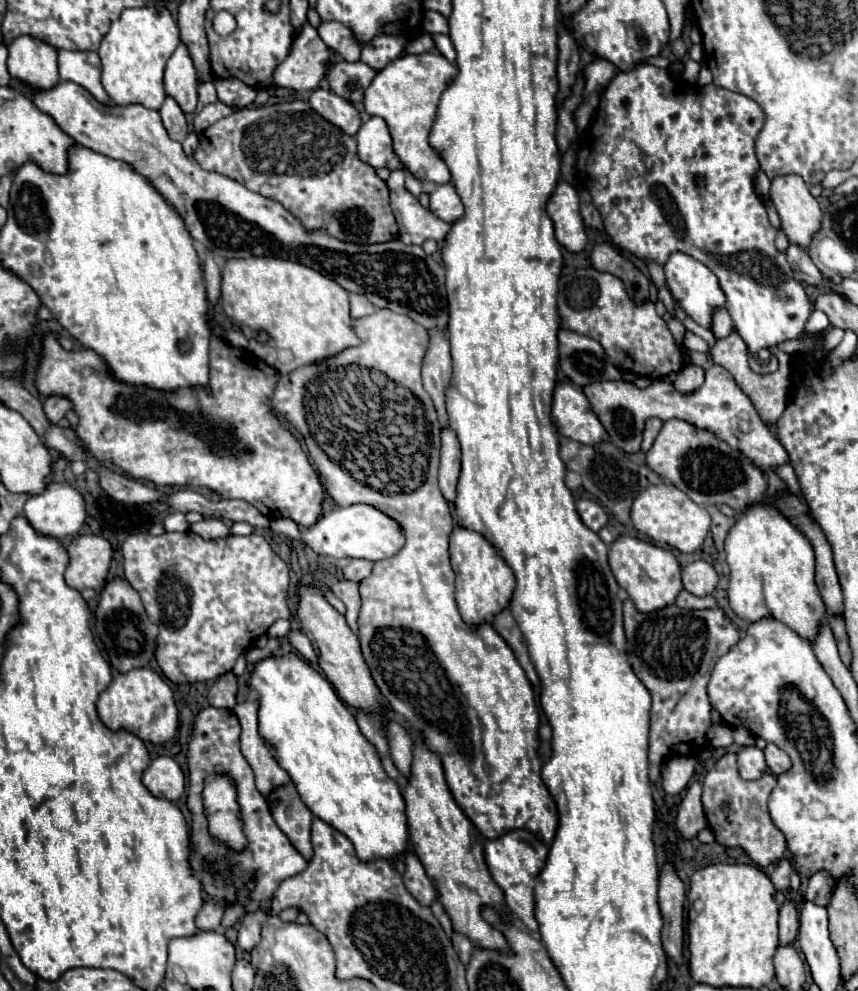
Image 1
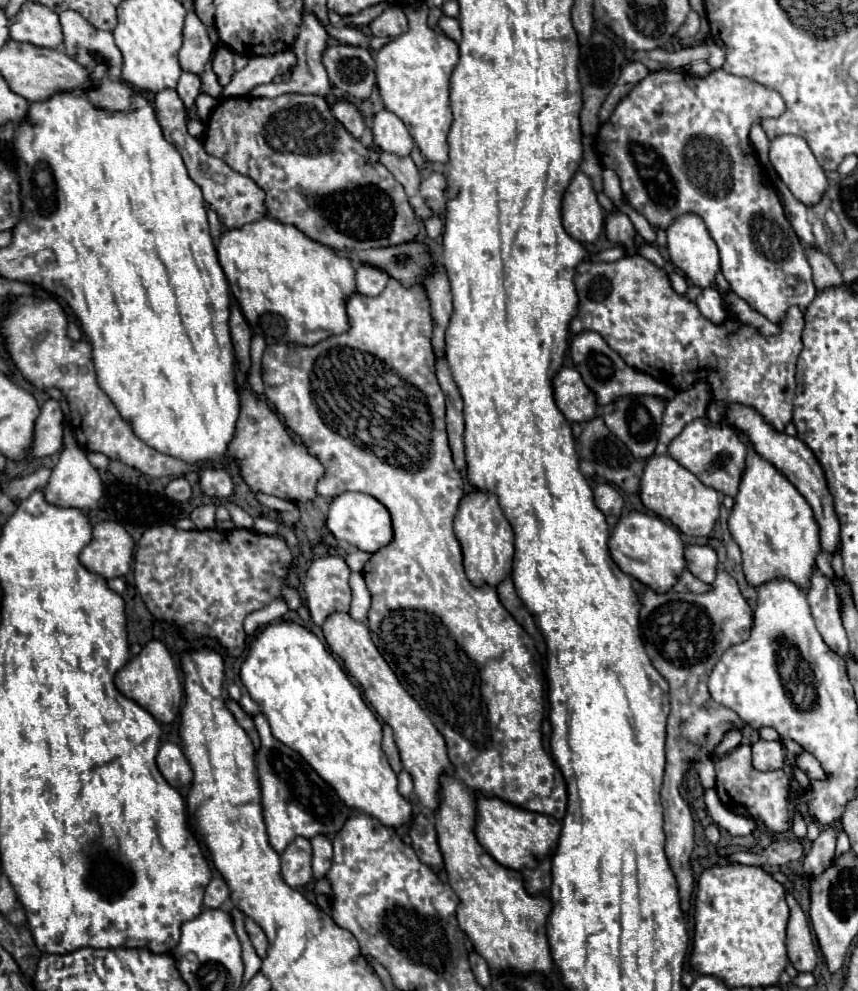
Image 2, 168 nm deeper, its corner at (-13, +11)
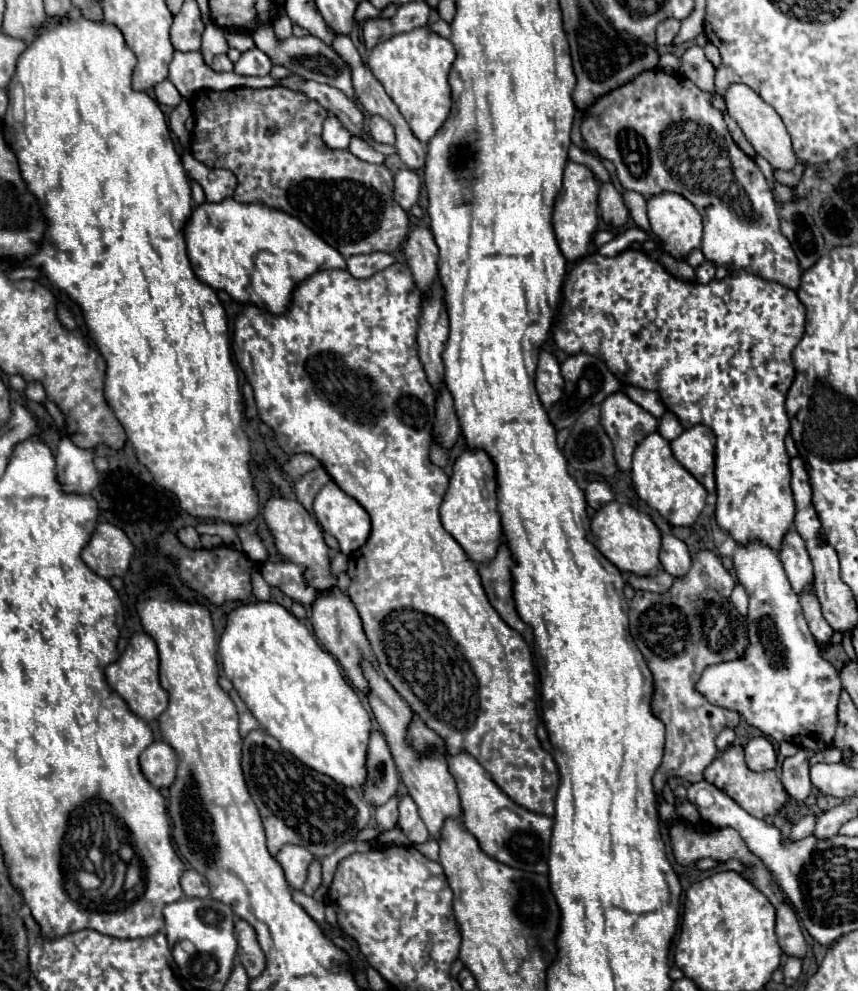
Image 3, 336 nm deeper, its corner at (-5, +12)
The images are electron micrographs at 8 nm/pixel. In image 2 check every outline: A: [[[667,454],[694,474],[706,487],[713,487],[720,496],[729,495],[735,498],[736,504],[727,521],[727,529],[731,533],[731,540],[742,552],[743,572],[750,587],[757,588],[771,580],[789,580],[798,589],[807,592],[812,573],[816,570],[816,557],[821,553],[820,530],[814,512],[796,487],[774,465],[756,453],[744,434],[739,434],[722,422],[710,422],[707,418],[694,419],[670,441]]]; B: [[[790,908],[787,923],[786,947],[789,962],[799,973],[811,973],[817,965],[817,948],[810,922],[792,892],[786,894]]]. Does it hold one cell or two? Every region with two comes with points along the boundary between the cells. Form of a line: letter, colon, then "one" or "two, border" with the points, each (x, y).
A: two, border (740, 434), (739, 436), (747, 446), (747, 452), (745, 468), (735, 497)
B: one

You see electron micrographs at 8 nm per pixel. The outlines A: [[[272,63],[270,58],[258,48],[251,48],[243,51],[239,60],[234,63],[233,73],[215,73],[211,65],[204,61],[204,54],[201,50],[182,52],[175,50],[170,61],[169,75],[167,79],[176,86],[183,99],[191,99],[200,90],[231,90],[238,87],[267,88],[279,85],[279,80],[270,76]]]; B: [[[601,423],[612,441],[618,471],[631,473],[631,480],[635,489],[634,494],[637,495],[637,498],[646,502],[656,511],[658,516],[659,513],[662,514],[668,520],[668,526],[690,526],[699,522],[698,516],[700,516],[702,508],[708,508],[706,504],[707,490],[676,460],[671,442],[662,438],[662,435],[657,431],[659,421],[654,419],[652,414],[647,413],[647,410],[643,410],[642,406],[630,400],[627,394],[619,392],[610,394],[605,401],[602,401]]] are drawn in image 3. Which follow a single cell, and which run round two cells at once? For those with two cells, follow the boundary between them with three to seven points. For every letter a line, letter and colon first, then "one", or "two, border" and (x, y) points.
A: two, border (268, 72), (266, 75), (260, 76), (233, 73)
B: two, border (656, 431), (648, 433), (633, 450), (631, 472)

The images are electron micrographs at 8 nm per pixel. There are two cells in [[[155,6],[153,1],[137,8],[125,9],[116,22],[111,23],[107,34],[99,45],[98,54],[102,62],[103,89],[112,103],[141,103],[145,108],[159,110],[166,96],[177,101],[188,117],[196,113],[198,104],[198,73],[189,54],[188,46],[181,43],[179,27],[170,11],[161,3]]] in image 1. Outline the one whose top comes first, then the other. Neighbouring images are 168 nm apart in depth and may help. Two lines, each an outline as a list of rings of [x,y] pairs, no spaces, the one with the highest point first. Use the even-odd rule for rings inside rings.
[[[149,1],[145,6],[123,10],[99,45],[101,81],[112,103],[141,103],[145,108],[159,110],[168,96],[164,87],[164,69],[181,40],[176,20],[163,4],[158,5]]]
[[[180,43],[173,51],[164,69],[165,93],[177,101],[188,117],[196,113],[198,104],[198,73],[188,46]]]

